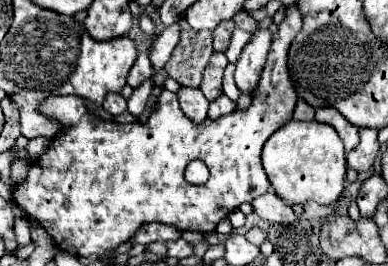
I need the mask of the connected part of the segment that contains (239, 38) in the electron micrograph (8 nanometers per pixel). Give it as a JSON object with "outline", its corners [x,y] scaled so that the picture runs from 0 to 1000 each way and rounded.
{"outline":[[[613,102],[598,117],[598,139],[593,139],[593,162],[588,162],[588,184],[577,192],[577,207],[588,214],[593,237],[608,237],[608,222],[613,222],[613,207],[619,207],[624,177],[629,177],[639,154],[644,154],[644,124],[634,124],[634,117],[613,109]]]}

